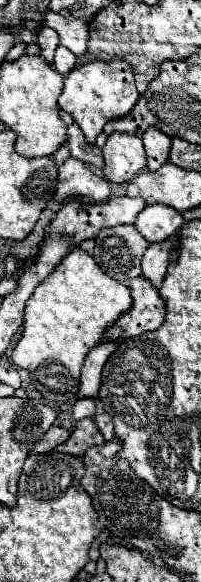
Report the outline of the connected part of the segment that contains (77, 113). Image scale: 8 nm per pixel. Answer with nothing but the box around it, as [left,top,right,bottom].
[58,58,140,144]

